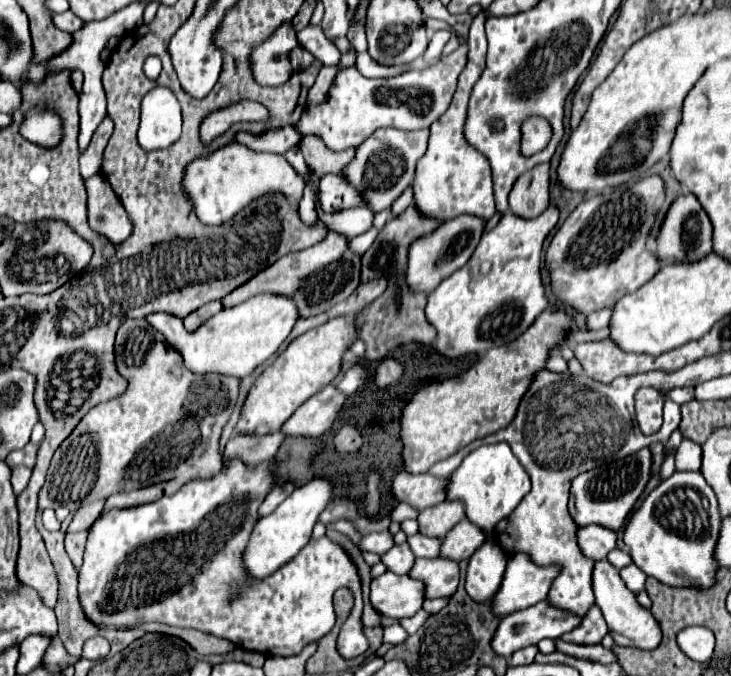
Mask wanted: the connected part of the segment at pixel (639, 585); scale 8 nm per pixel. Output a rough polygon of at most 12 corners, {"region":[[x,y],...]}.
{"region":[[632,563],[620,569],[632,593],[644,589],[646,575]]}

